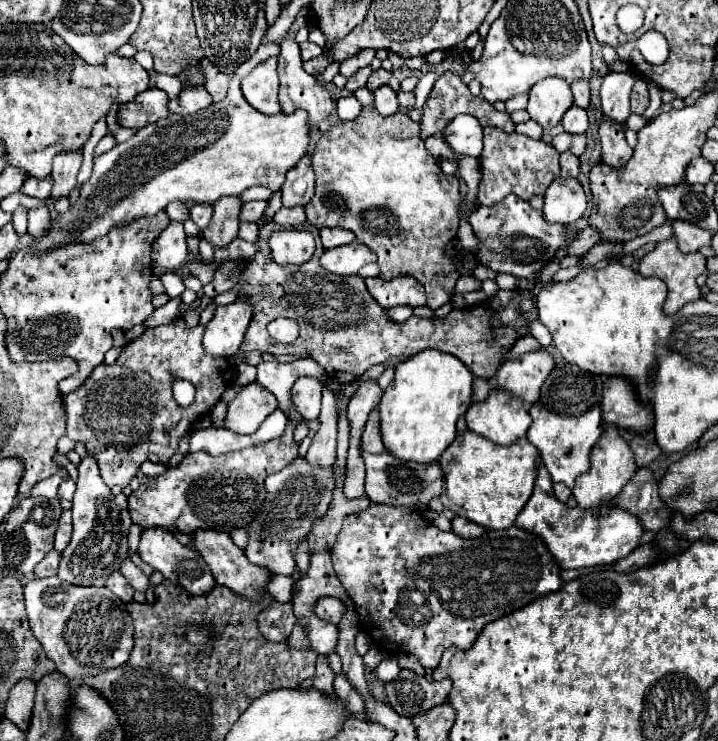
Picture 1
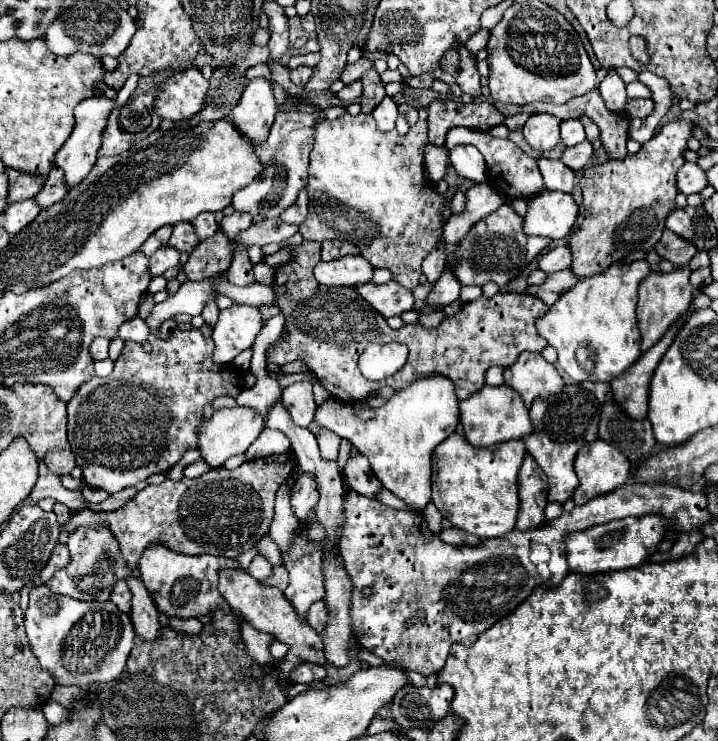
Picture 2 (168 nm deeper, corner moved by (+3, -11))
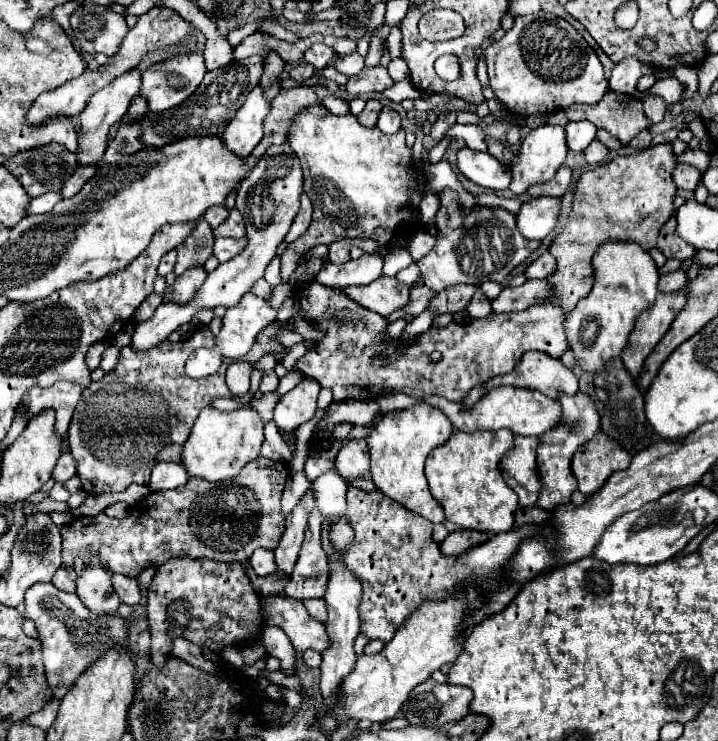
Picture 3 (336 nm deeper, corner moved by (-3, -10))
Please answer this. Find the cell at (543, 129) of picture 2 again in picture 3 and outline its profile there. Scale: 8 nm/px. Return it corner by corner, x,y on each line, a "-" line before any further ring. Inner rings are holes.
544,124
544,126
530,130
530,134
522,140
518,154
510,162
510,172
512,172
510,190
514,194
522,194
534,184
548,182
556,174
556,170
564,164
566,154
568,154
568,146
566,146
566,134
564,134
562,126

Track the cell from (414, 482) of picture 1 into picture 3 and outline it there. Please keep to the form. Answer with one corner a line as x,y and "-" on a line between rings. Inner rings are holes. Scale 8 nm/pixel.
344,440
336,456
336,468
344,478
370,476
370,454
366,440

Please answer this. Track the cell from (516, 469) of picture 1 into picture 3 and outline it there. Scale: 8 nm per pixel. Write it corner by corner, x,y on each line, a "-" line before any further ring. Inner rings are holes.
456,430
444,444
436,446
426,458
426,480
432,496
442,506
448,522
486,534
508,532
514,524
518,498
502,478
498,468
502,456
514,446
510,430

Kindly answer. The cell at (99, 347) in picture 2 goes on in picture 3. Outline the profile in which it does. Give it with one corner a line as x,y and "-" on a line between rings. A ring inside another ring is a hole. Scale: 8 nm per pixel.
98,342
96,346
92,346
90,350
88,350
88,358
86,358
86,362
88,362
88,366
90,366
90,370
94,370
94,368
98,368
98,364
100,364
100,356
102,356
102,352
106,350
106,342

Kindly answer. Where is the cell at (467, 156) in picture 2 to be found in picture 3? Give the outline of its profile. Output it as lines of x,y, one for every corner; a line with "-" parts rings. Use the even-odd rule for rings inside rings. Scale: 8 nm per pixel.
462,148
458,152
458,170
474,184
482,188
490,188
496,192
508,190
510,186
510,170
506,164
496,160
488,152
476,152
470,148

